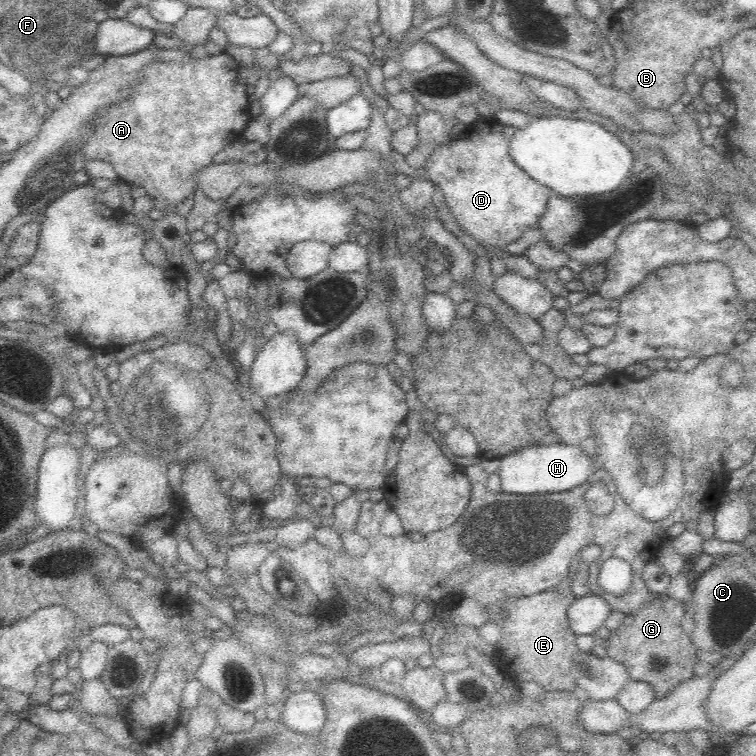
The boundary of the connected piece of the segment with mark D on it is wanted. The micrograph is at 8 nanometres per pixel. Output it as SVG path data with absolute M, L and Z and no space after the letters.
M495 116L484 121L474 121L465 130L446 142L439 144L426 159L422 174L438 186L448 209L456 218L462 231L474 238L479 245L494 252L504 252L504 248L516 242L528 228L539 224L548 205L552 190L536 182L520 170L510 157L510 142L516 134L516 127L498 123Z

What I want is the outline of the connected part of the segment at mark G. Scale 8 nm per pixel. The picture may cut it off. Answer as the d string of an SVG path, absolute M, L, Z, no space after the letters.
M665 592L653 593L648 604L626 614L604 644L607 656L624 664L630 679L652 686L655 699L665 698L676 686L686 682L693 675L694 665L702 658L691 635L685 634L680 625L687 605L688 601L673 599Z

